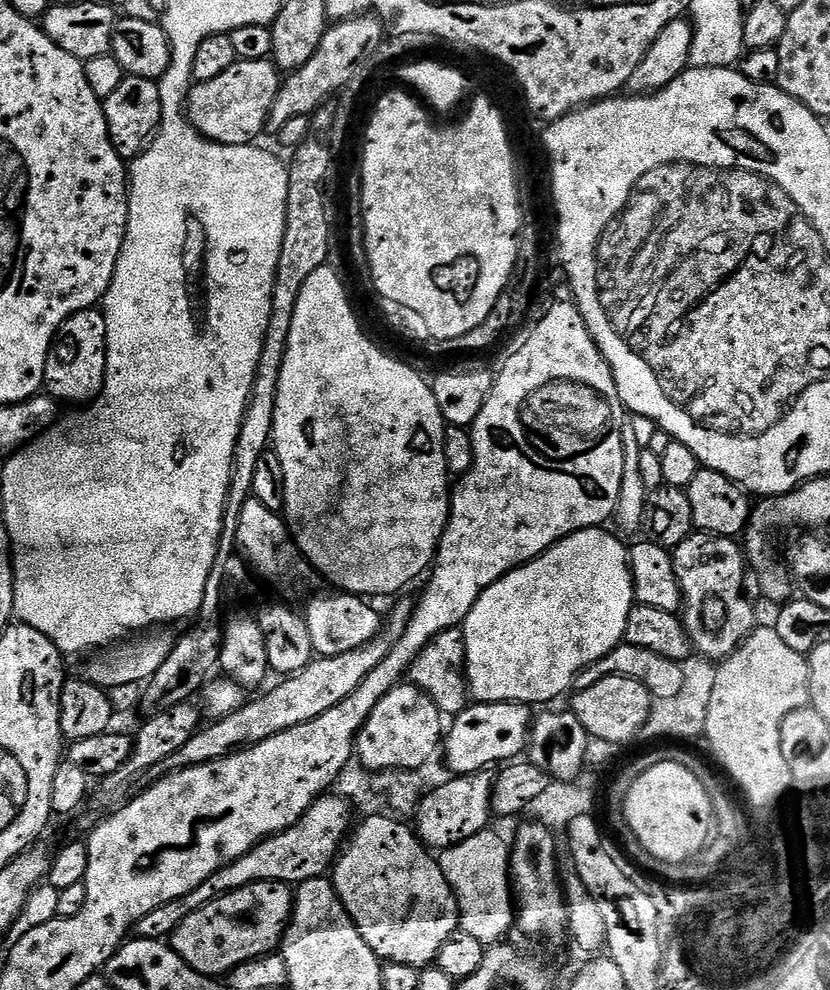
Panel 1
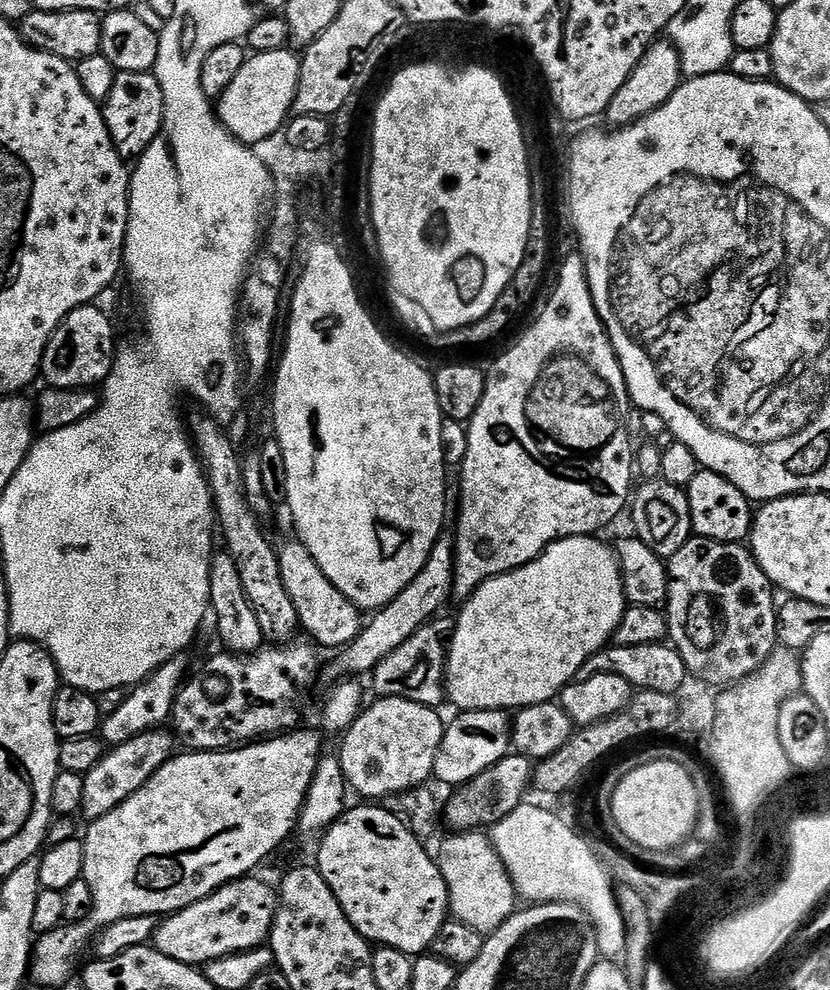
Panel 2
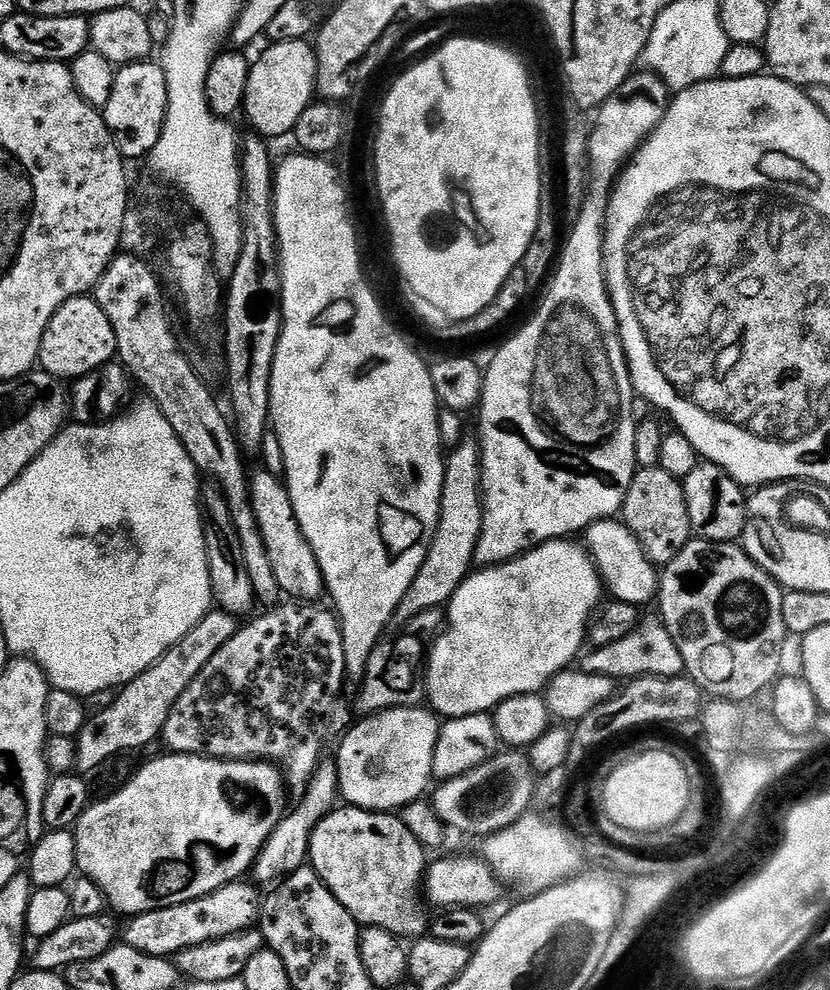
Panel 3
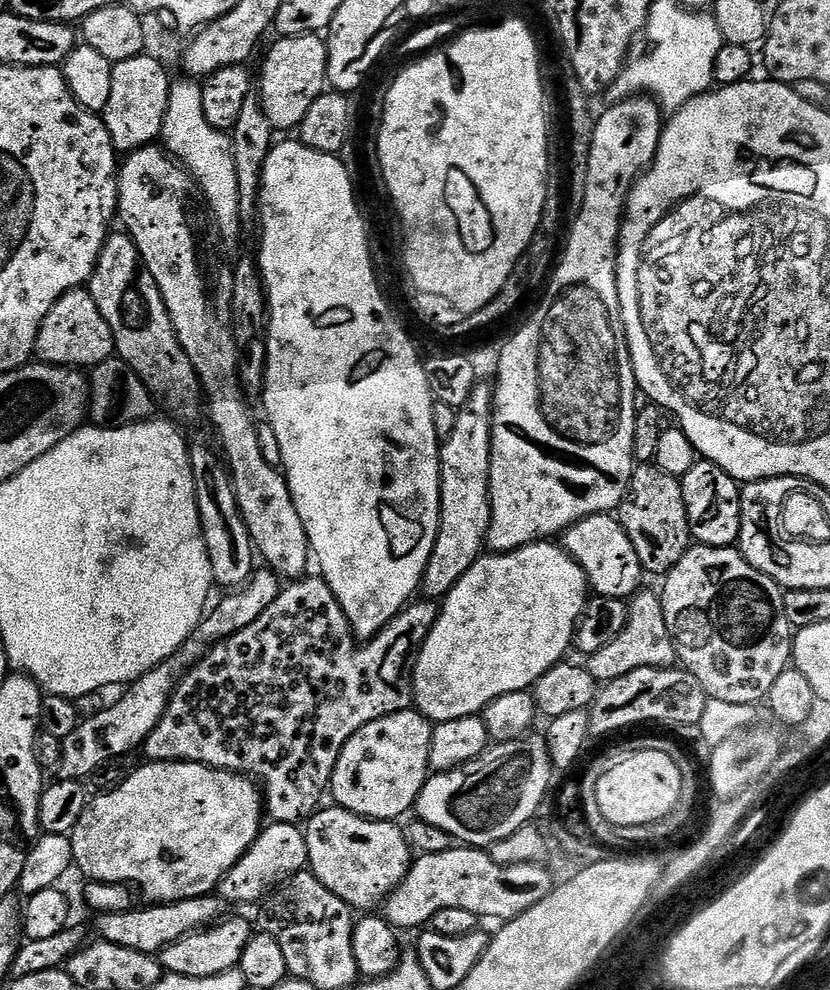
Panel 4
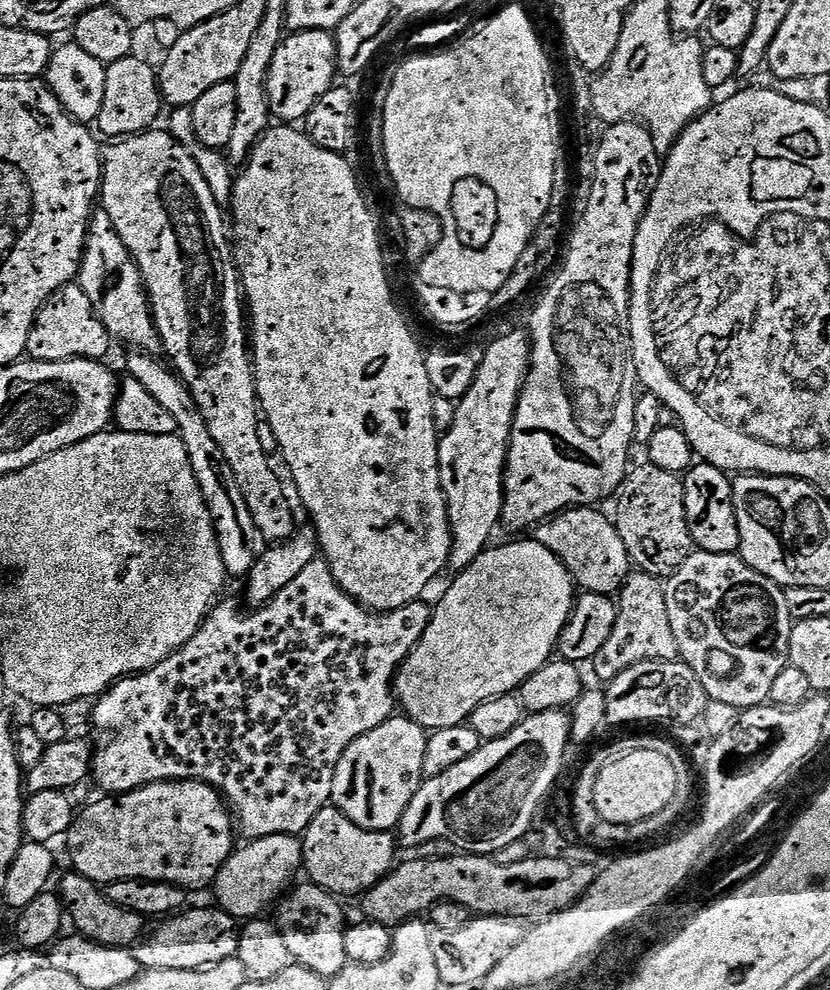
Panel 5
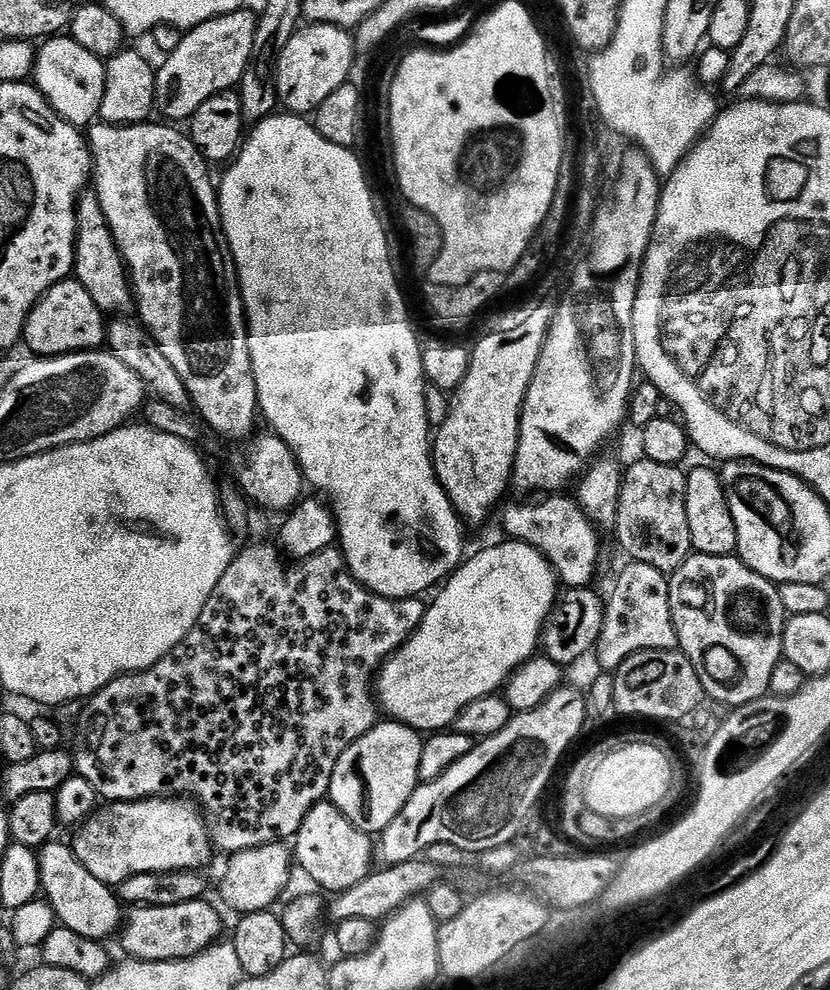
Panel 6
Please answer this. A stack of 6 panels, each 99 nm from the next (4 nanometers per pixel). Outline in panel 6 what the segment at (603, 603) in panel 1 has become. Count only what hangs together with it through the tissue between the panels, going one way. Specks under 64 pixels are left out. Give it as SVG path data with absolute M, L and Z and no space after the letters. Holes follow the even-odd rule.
M509 539L507 543L496 544L493 548L488 548L485 552L478 553L473 560L472 557L465 559L464 563L448 577L443 587L435 593L435 596L437 595L436 601L427 605L424 621L420 623L420 627L405 642L403 648L399 648L384 661L374 680L374 696L382 709L383 715L384 712L388 715L385 717L391 718L397 724L404 724L407 728L415 728L421 734L436 734L441 730L451 729L456 723L458 714L462 710L466 710L466 706L470 706L470 702L474 702L483 696L499 693L507 685L508 677L516 669L522 667L526 661L537 655L538 645L541 643L544 631L544 620L552 613L552 608L556 605L558 599L558 577L548 565L548 559L538 550L526 546L521 540Z

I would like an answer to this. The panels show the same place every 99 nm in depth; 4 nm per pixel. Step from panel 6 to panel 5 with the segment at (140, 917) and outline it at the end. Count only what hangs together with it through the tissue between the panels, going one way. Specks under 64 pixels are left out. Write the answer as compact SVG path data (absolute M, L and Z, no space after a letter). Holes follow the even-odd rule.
M212 908L197 910L196 925L184 937L180 937L180 924L176 918L168 918L161 923L164 925L152 937L149 935L143 942L137 943L131 951L134 958L138 958L141 969L153 972L162 970L200 972L203 968L211 968L218 962L233 959L240 945L238 921L229 912Z

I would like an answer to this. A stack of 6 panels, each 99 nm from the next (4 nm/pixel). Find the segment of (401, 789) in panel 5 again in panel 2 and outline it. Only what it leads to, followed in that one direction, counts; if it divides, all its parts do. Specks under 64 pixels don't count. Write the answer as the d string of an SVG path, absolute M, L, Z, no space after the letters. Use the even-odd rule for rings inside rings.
M381 696L379 698L373 699L372 701L361 711L360 716L356 721L351 724L347 732L344 733L342 739L339 741L340 749L338 749L338 755L340 757L340 765L344 771L344 777L348 779L349 789L353 793L356 792L360 796L377 796L377 798L383 798L385 796L394 795L400 792L410 791L412 788L418 788L427 785L429 781L433 779L434 776L434 758L436 757L436 751L438 746L442 742L444 737L444 729L446 727L445 717L440 717L441 714L435 708L427 708L422 706L418 702L410 702L406 698L394 698L393 696Z

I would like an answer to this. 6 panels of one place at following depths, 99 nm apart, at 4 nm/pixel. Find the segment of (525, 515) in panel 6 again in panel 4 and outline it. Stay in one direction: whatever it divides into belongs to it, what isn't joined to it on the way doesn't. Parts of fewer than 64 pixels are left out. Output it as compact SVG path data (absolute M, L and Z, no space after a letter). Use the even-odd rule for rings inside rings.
M615 515L587 516L585 520L580 520L563 533L562 547L584 571L588 587L595 595L627 601L641 591L640 579L645 579L646 573L634 550L634 542L630 542Z

